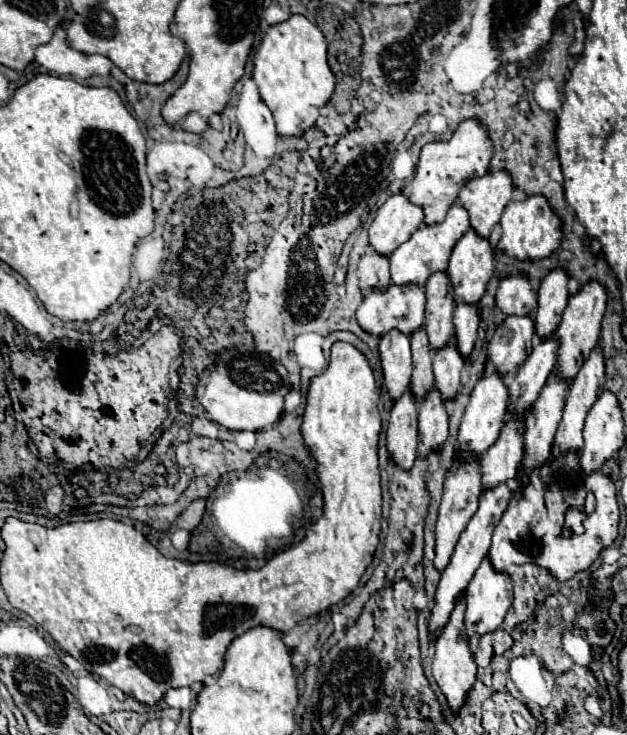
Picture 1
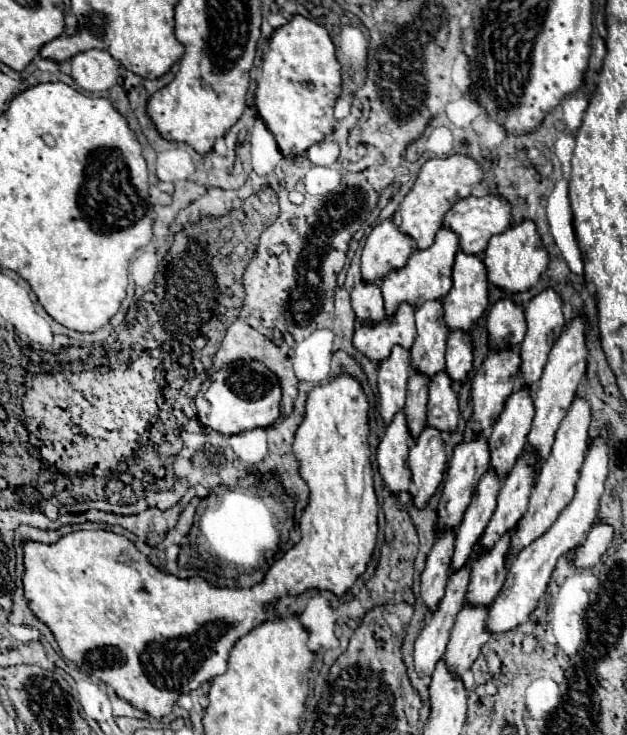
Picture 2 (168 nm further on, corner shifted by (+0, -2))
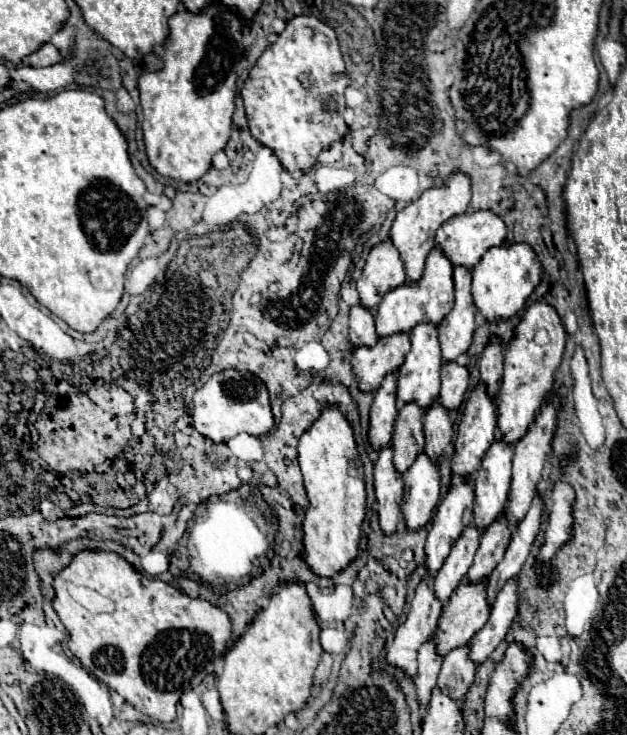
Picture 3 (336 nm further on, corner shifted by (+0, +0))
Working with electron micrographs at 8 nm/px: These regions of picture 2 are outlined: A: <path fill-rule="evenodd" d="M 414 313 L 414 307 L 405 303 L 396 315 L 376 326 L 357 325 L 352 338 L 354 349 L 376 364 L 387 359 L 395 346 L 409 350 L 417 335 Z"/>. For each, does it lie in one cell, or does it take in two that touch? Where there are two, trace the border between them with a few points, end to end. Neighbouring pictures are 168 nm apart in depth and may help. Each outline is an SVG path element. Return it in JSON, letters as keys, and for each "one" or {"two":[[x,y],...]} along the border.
{"A":"one"}

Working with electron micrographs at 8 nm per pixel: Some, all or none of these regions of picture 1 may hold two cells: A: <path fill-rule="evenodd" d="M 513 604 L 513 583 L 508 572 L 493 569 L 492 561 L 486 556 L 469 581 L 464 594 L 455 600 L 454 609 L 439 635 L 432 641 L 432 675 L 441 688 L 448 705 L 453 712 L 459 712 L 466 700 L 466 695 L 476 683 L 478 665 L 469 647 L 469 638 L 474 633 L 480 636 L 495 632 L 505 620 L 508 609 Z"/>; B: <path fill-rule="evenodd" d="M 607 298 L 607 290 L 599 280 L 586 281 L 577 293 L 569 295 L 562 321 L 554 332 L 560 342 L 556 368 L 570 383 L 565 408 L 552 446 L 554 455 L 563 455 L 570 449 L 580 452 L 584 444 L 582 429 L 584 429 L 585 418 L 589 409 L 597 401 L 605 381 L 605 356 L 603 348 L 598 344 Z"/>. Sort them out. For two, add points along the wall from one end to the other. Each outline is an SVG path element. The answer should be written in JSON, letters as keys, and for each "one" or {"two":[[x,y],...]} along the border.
{"A":{"two":[[463,595],[465,602],[464,627],[470,637]]},"B":{"two":[[597,346],[580,365],[570,383]]}}

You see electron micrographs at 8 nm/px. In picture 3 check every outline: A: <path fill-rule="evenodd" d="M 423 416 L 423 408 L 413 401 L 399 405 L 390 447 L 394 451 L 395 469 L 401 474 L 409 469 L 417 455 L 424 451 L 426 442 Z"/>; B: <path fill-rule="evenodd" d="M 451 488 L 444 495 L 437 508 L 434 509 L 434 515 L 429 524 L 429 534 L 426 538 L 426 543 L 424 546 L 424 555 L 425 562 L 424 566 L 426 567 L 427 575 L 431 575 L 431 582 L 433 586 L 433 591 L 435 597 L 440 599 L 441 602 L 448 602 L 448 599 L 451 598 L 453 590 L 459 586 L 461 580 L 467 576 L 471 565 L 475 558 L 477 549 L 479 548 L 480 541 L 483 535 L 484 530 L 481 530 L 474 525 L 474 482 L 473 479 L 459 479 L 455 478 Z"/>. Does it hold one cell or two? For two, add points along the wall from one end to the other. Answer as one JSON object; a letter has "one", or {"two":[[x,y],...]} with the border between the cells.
{"A":"one","B":{"two":[[472,522],[456,538],[444,563],[432,575]]}}

